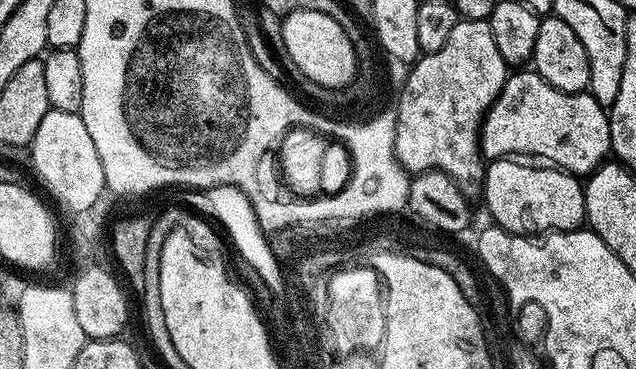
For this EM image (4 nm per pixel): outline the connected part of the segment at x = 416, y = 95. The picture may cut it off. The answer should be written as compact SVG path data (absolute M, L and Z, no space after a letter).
M457 20L450 39L446 39L442 51L425 53L411 66L408 82L400 93L400 102L394 106L396 114L396 158L409 174L428 173L432 169L450 175L456 186L469 199L479 198L486 168L485 158L480 151L480 126L489 107L498 99L504 82L510 76L510 66L502 59L494 44L494 35L487 21Z

